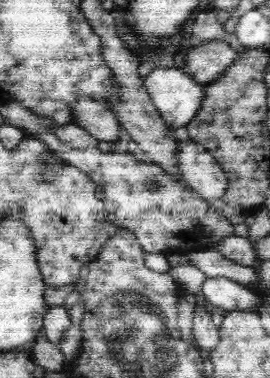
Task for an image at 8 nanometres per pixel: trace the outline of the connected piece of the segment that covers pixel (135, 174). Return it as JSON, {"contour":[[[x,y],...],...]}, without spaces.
{"contour":[[[22,132],[25,137],[45,141],[61,162],[79,168],[95,184],[102,186],[106,220],[117,227],[133,231],[143,250],[147,252],[164,253],[167,247],[173,248],[175,245],[198,245],[211,249],[222,238],[233,235],[234,225],[222,214],[222,208],[218,204],[205,202],[181,177],[173,180],[155,163],[139,161],[129,152],[102,152],[97,145],[75,150],[59,140],[55,133]]]}

